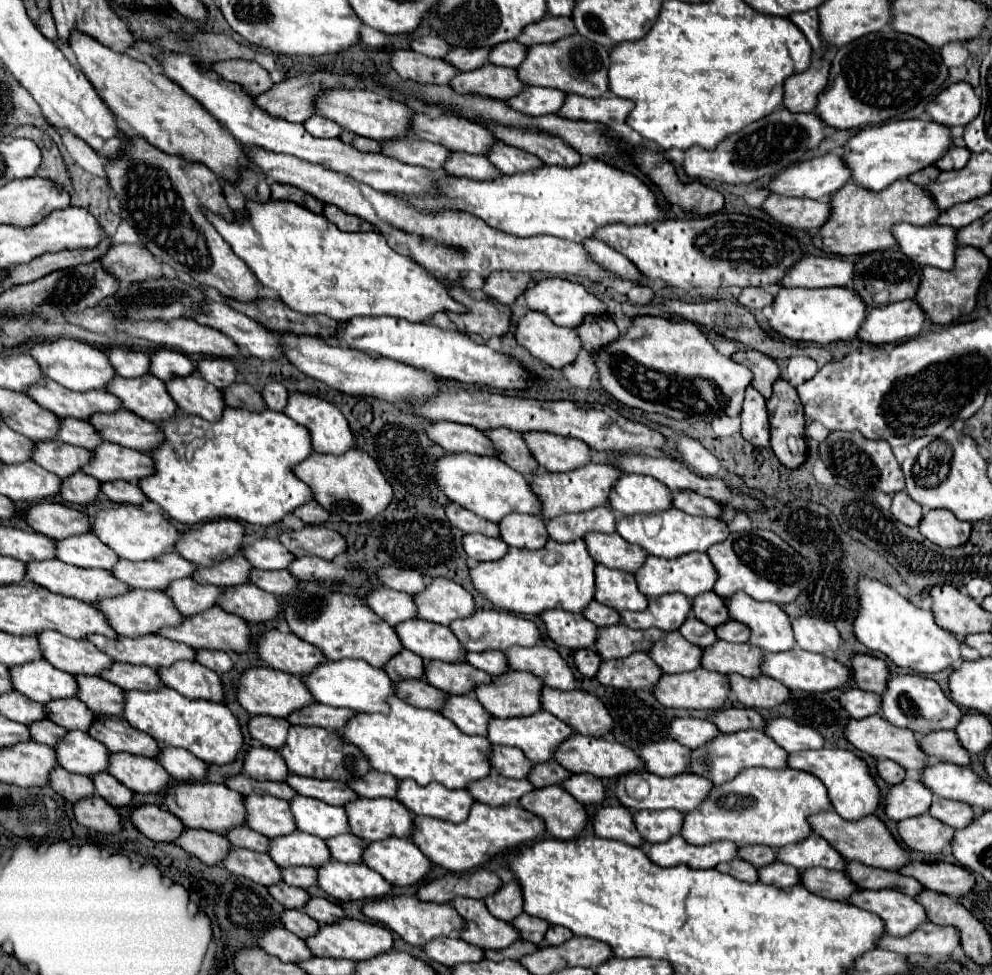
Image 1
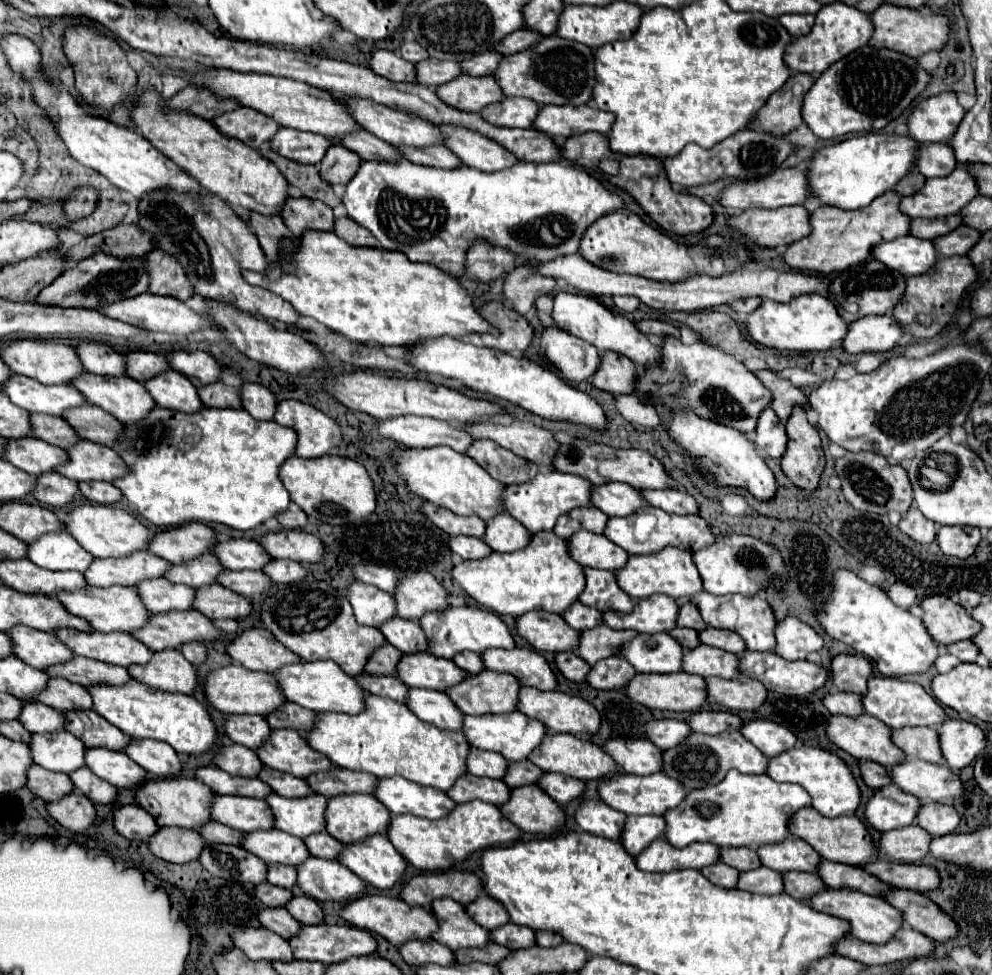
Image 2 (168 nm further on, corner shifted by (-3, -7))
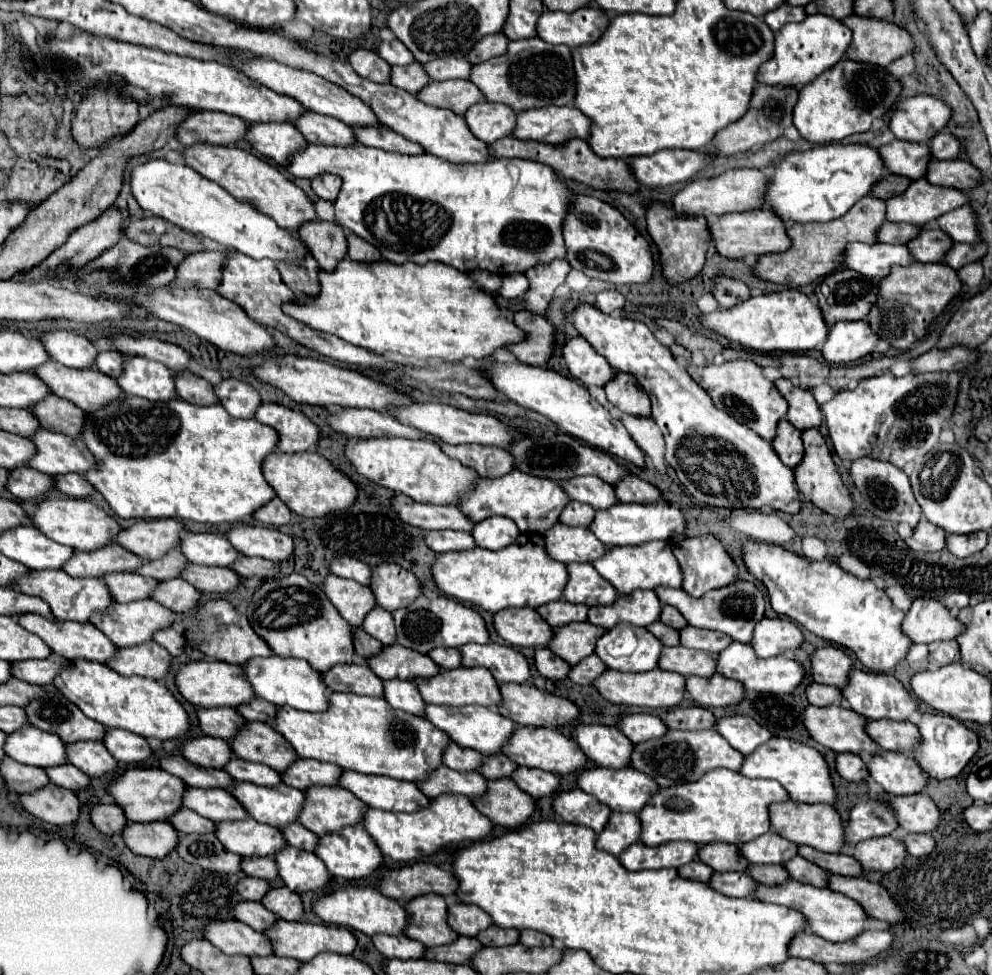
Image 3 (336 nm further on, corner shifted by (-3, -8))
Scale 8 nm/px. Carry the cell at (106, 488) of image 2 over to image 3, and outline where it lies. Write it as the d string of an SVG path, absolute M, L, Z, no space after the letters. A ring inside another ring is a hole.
M68 473L68 475L54 475L54 487L58 491L62 491L68 497L90 497L94 493L94 489L90 487L90 483L86 483L86 479L82 479L82 475L78 473Z

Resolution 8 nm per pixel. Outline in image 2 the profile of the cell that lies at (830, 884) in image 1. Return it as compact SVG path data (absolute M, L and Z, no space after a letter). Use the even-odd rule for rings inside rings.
M786 872L784 874L784 892L792 894L796 900L810 900L814 894L828 890L822 878L814 872Z

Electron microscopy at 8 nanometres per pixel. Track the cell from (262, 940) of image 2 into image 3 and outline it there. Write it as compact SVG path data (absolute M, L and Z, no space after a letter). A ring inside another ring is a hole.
M216 921L204 927L204 939L226 955L272 955L266 935L240 921Z

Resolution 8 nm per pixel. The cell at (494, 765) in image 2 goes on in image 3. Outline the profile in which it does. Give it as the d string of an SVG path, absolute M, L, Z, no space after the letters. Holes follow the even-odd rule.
M452 741L442 753L442 765L454 771L476 771L480 767L480 761L482 761L482 755L478 755L478 751L462 749Z

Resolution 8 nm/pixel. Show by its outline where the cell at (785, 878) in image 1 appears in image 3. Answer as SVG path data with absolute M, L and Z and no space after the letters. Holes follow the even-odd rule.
M712 873L708 887L726 895L726 897L752 897L754 895L754 879L746 877L746 873Z

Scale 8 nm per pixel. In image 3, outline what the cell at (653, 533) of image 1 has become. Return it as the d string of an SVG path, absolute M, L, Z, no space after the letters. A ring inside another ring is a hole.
M654 501L654 503L614 503L614 507L606 511L596 511L590 527L588 527L602 545L640 545L644 541L668 541L678 543L678 539L684 539L684 517L682 509L676 505L670 505L666 501Z

